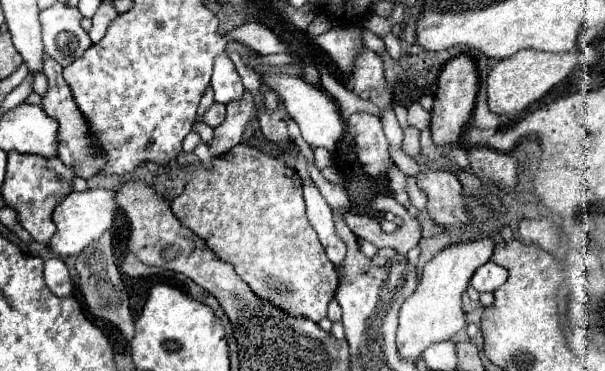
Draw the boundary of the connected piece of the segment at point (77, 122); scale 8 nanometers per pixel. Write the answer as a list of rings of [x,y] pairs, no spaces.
[[[44,54],[43,63],[42,72],[46,74],[50,88],[48,88],[46,96],[42,98],[42,108],[52,118],[56,118],[58,124],[60,124],[60,128],[58,128],[58,140],[60,140],[60,154],[58,154],[58,158],[64,160],[64,164],[68,168],[74,168],[78,176],[82,176],[82,178],[88,180],[88,178],[96,176],[106,166],[108,156],[106,156],[106,152],[102,148],[96,146],[94,136],[92,136],[92,132],[88,128],[88,120],[84,118],[84,114],[80,112],[80,108],[76,106],[76,102],[72,98],[72,92],[70,92],[68,84],[62,78],[62,66],[47,54]]]

